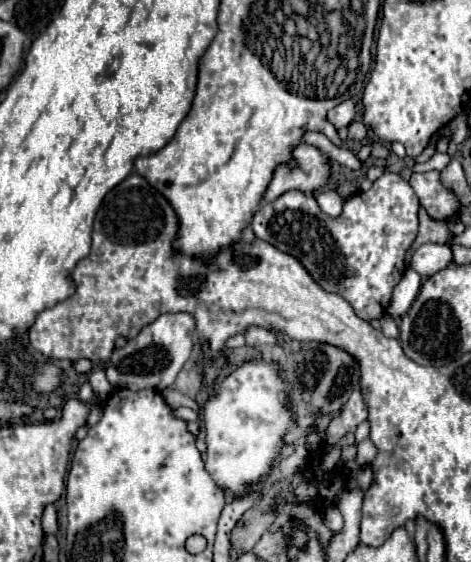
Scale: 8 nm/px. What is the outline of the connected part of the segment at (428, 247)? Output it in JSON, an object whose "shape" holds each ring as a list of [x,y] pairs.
{"shape":[[[427,242],[421,244],[411,260],[411,268],[415,268],[421,276],[431,276],[447,266],[453,264],[453,250],[447,244],[435,244],[435,242]]]}

